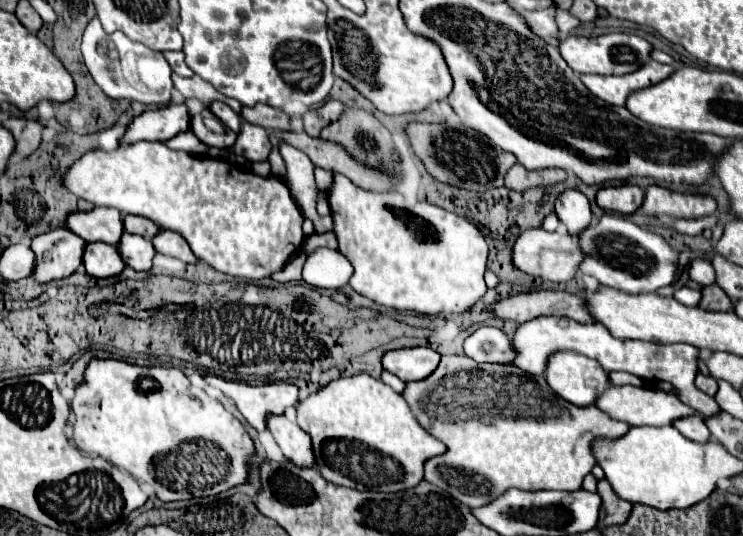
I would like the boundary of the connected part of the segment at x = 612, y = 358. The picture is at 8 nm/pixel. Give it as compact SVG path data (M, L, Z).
M540 316L536 320L524 322L518 326L512 346L516 350L516 360L508 362L528 374L542 374L546 370L546 360L556 350L576 350L592 360L596 360L606 372L622 370L630 372L638 378L650 380L664 380L670 382L676 388L676 394L684 404L698 410L698 416L702 420L708 420L720 412L704 412L714 406L714 400L710 396L688 396L688 390L694 390L694 378L698 370L698 354L700 350L690 344L654 344L654 342L642 342L642 340L620 340L614 338L608 328L600 322L592 324L580 324L570 318L558 318L558 316Z

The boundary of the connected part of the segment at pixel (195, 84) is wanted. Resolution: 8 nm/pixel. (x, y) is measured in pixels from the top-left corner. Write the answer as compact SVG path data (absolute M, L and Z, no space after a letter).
M172 74L172 80L174 80L174 88L188 100L188 98L198 98L202 102L204 108L210 108L212 102L220 100L228 106L232 106L236 110L236 114L240 116L242 112L242 104L238 100L232 100L232 98L226 98L224 94L216 92L206 80L202 80L200 76L192 76L192 78L182 78L182 76L176 76Z

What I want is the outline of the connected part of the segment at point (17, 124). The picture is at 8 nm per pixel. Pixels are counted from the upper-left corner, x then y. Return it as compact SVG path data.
M8 118L4 120L4 128L8 128L16 140L16 148L14 148L16 156L30 156L40 146L42 126L36 120Z

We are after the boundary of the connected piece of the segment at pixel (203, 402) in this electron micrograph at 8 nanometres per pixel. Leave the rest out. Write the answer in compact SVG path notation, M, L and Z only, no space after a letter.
M94 358L84 372L84 382L76 388L72 412L76 416L76 446L86 454L104 456L114 466L130 472L136 480L150 484L162 502L216 496L248 482L250 458L256 452L252 438L236 416L226 412L226 408L218 400L210 398L204 390L192 386L178 368L146 368L126 364L122 360Z

